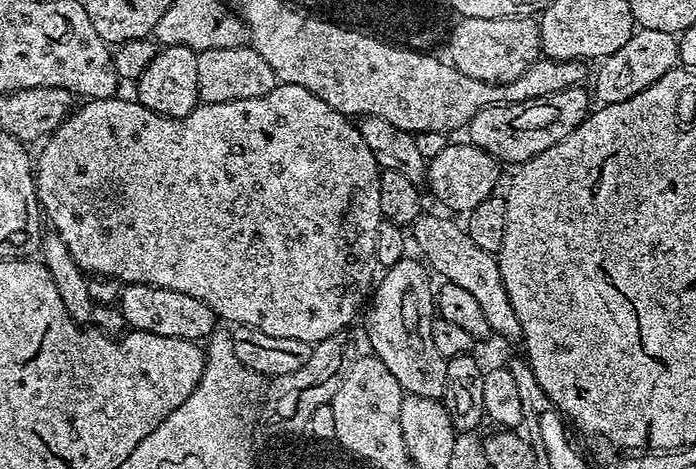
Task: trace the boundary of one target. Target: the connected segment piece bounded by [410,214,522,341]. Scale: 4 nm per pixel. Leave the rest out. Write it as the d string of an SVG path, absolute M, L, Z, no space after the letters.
M421 214L410 225L411 239L420 247L419 255L423 263L435 275L437 272L441 276L439 278L441 281L462 286L462 290L469 292L482 306L482 310L486 313L486 322L497 337L500 335L504 340L519 341L522 337L522 326L518 322L518 314L514 314L514 306L510 306L510 298L502 282L499 259L493 253L482 250L482 246L478 246L461 225L459 228L454 221L447 220L452 218L444 216Z

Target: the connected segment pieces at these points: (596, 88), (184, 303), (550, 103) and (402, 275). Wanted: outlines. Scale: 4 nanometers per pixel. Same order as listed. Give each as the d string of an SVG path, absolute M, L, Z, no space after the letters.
M649 28L637 29L626 45L599 63L596 80L592 85L595 99L597 96L600 100L598 102L605 105L624 102L640 94L679 63L679 54L679 39L673 33Z
M125 284L120 290L118 307L125 315L127 327L137 332L204 342L217 331L218 317L214 309L206 306L206 302L198 302L198 298L190 298L190 294L182 294L178 290L149 288L146 284Z
M581 86L570 90L562 90L558 94L539 96L533 100L518 102L517 104L495 104L478 114L474 114L474 118L466 129L467 139L474 146L486 150L486 154L493 156L497 162L503 162L505 165L507 165L506 163L512 164L511 166L525 164L530 158L542 154L542 150L550 150L550 146L562 142L562 138L569 136L588 117L590 111L588 96L590 100L589 89Z
M419 259L416 260L399 260L379 277L366 308L366 327L374 346L372 355L386 365L386 370L390 370L394 378L398 378L398 386L407 395L443 400L448 361L438 354L438 346L434 342L433 305L424 300L404 300L400 304L400 288L424 288L428 284L429 269Z

